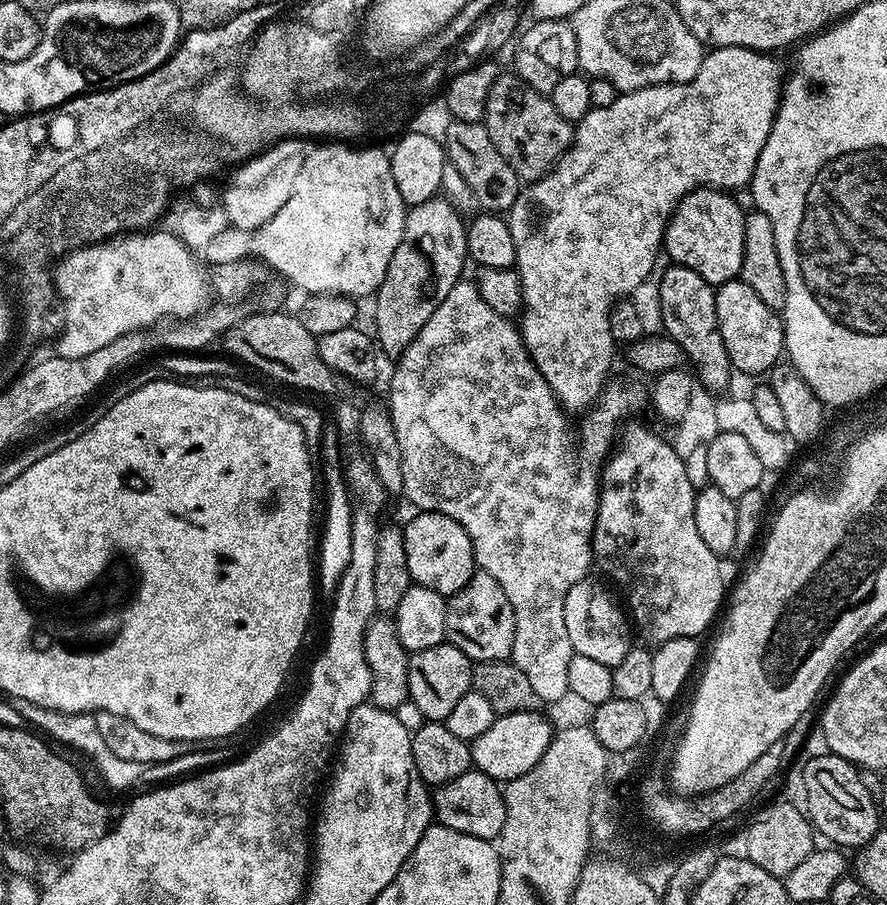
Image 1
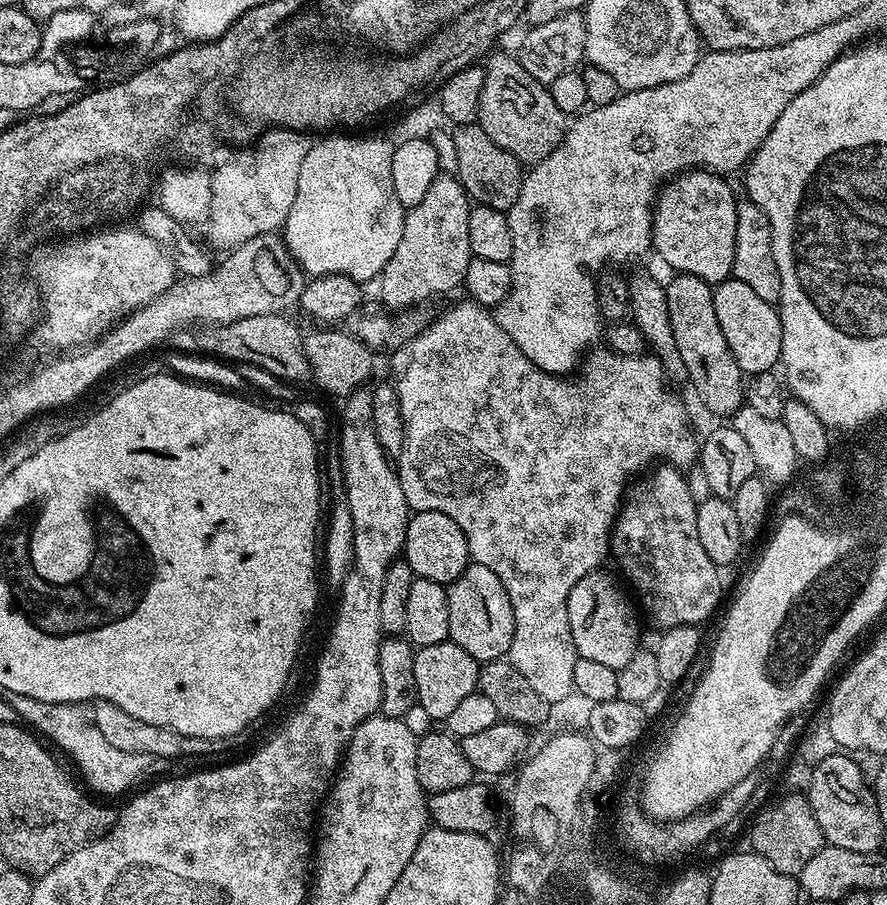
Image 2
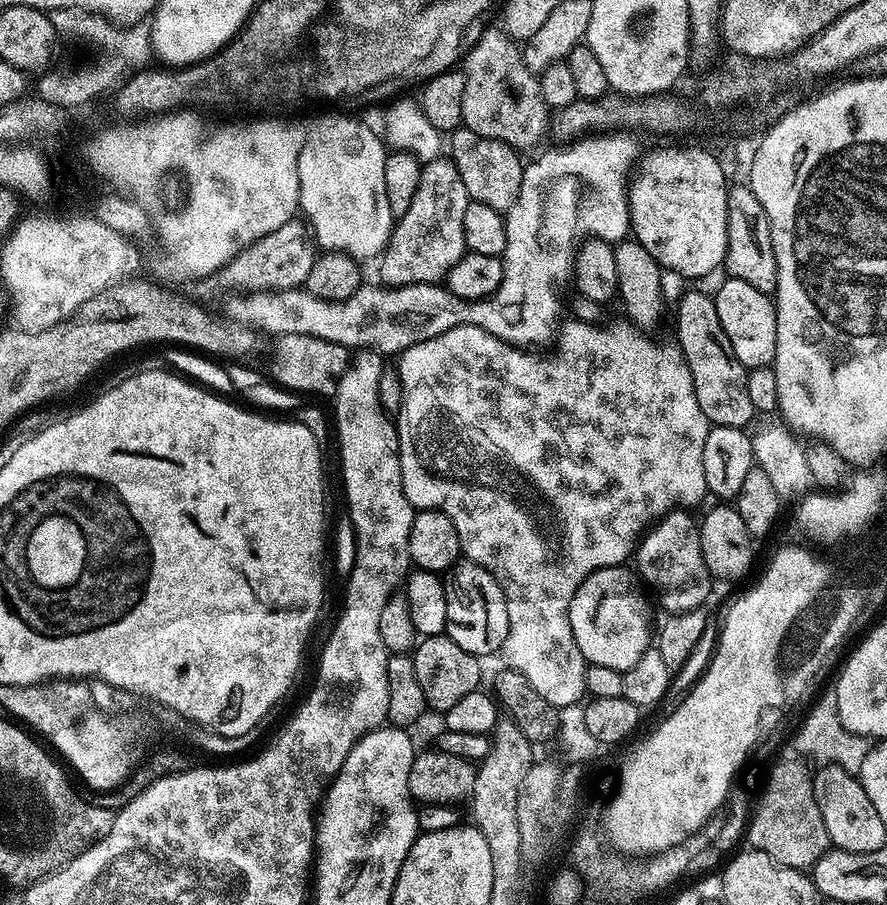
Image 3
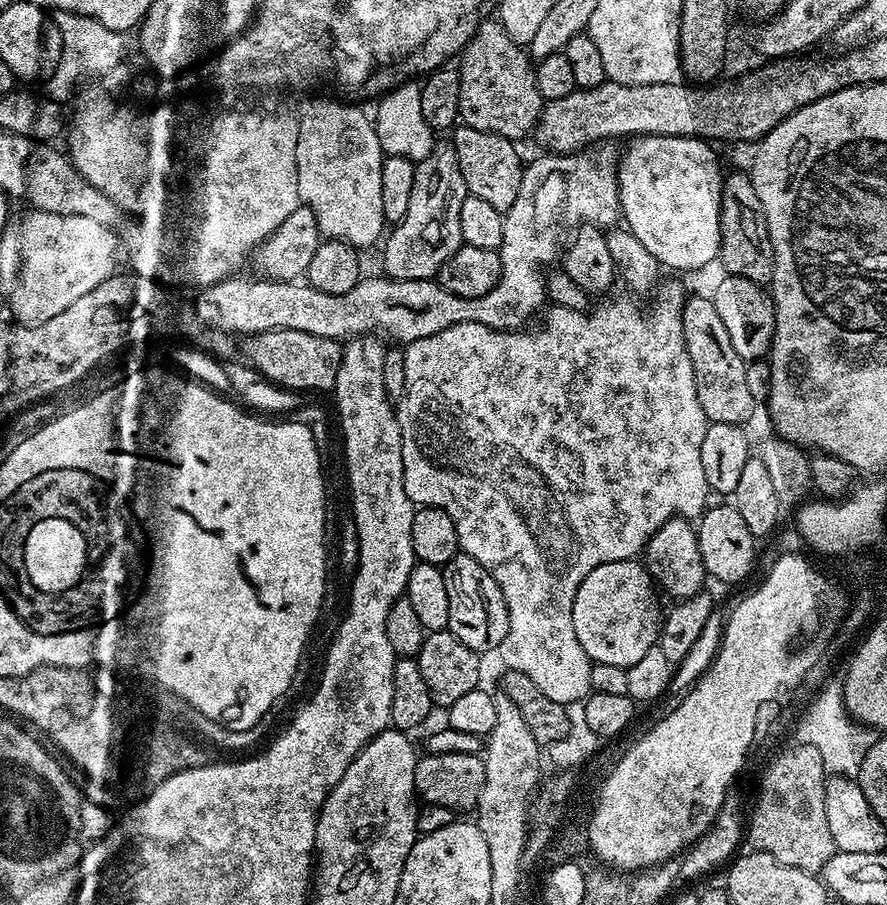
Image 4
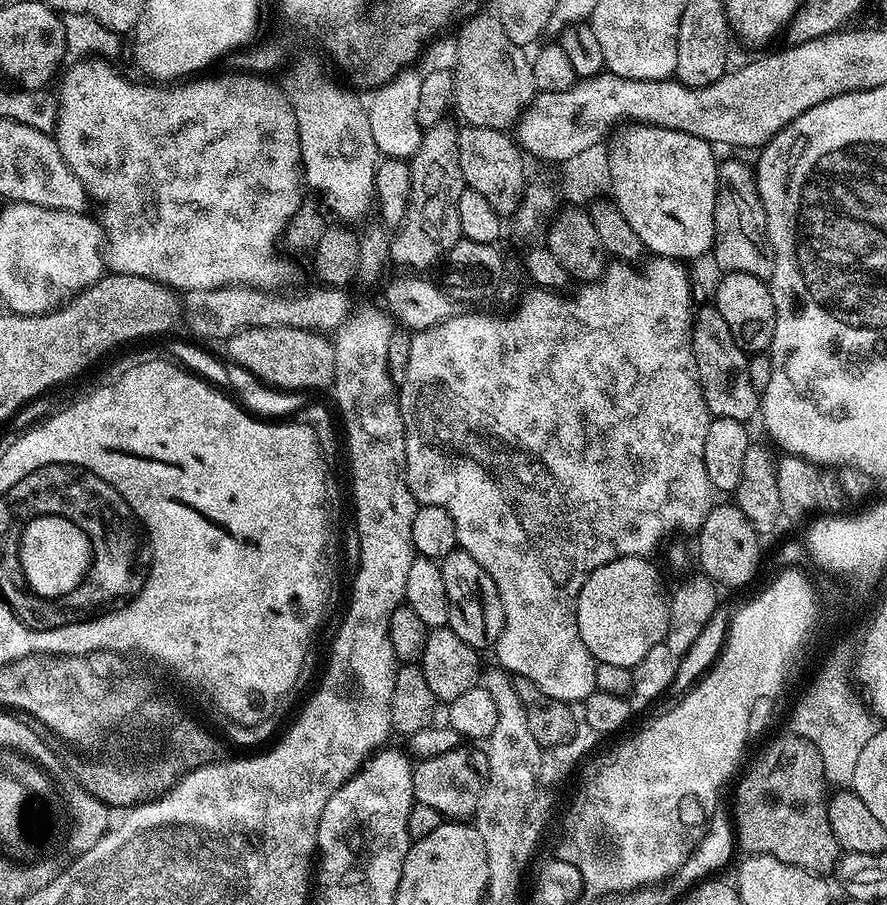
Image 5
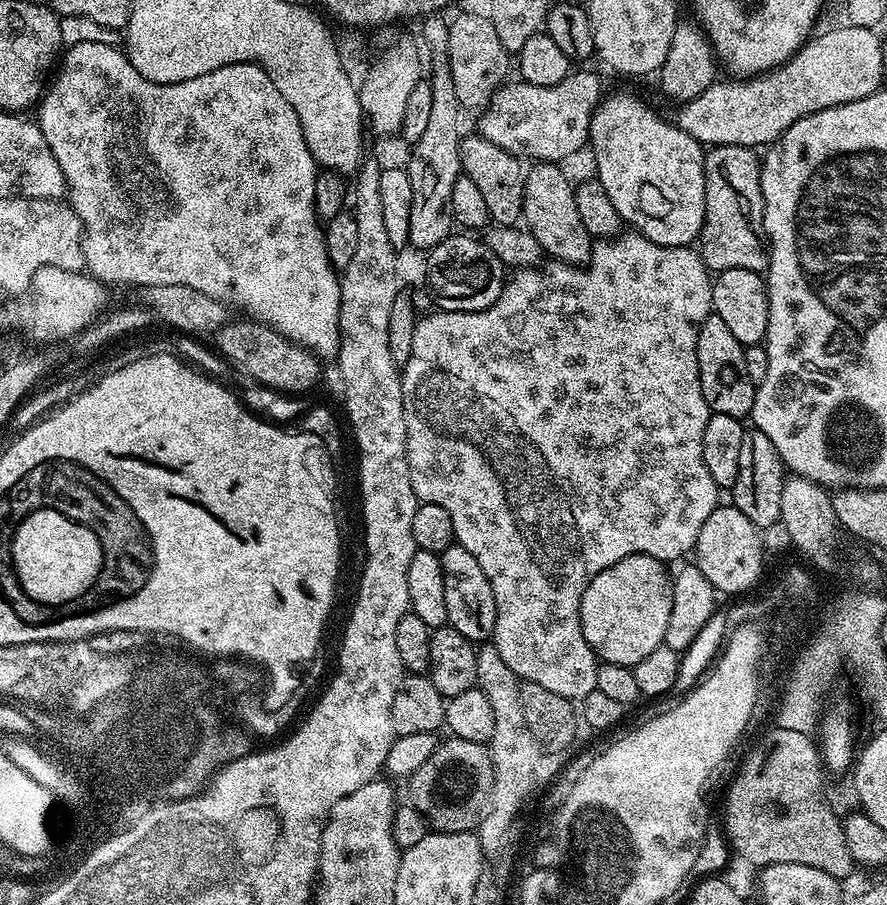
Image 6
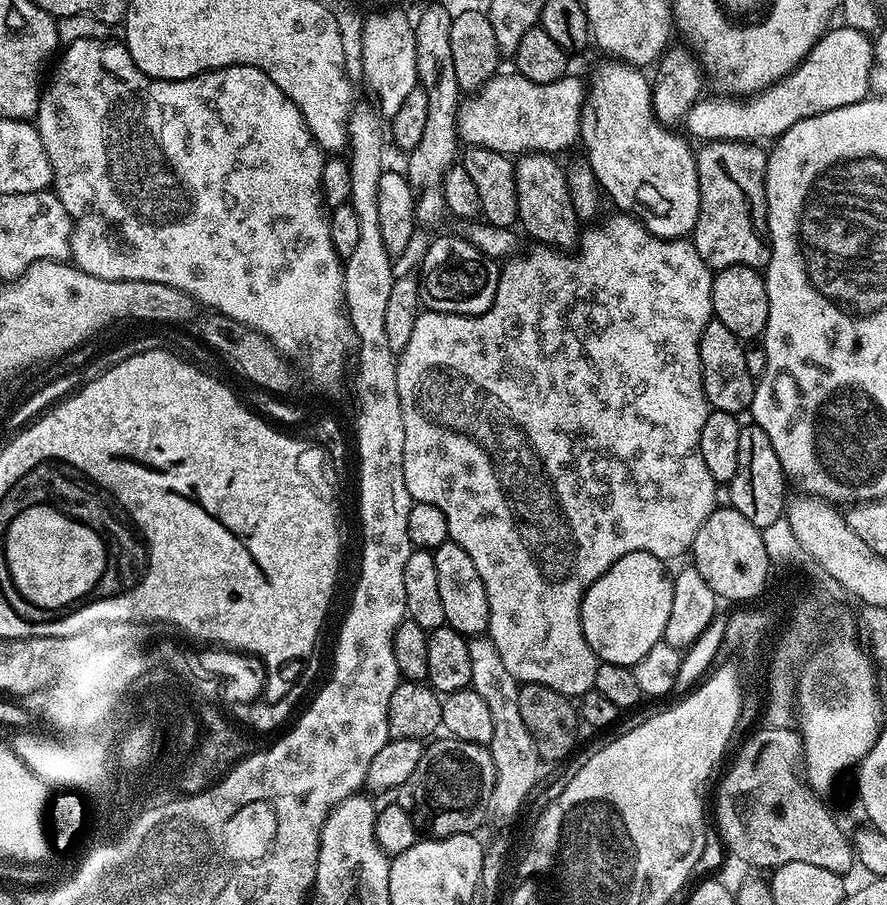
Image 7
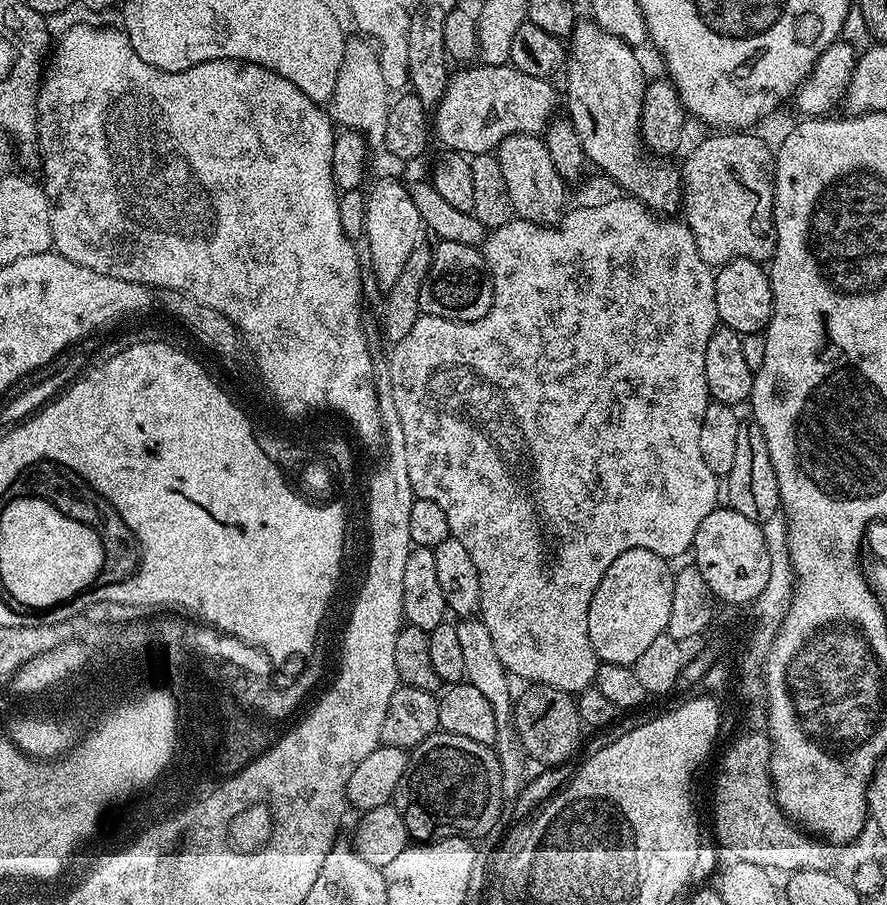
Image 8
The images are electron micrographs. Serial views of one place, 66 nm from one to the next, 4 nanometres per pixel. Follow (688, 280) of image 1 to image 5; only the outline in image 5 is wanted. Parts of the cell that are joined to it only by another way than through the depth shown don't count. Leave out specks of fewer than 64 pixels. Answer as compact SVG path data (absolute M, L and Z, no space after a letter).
M708 306L695 313L692 322L692 349L696 359L696 369L700 375L700 385L704 391L704 401L709 413L715 418L734 418L748 422L760 411L761 393L750 382L748 371L749 353L743 352L730 334L730 326L714 306Z

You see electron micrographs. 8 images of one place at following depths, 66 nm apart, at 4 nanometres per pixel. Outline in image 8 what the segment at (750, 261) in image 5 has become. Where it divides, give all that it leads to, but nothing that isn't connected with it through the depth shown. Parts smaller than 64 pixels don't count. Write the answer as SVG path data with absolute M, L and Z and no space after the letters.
M724 130L719 134L708 134L704 141L689 154L682 164L682 213L688 228L694 234L694 242L698 246L698 254L702 254L702 262L710 266L729 264L731 260L746 258L761 262L771 261L776 252L776 227L772 221L772 203L774 202L774 182L776 181L776 158L773 145L768 145L760 136L755 136L752 130Z

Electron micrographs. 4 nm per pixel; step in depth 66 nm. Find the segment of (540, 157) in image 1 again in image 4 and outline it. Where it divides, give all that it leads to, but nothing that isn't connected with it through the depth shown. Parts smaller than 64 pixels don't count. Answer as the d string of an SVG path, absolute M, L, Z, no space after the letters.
M483 19L460 53L459 110L465 127L486 130L513 142L535 129L542 101L529 53L516 44L497 19Z

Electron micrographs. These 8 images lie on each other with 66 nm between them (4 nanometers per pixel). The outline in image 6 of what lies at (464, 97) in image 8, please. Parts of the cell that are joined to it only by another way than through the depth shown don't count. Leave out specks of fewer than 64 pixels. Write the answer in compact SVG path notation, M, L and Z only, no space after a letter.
M573 71L558 86L507 83L485 111L479 135L517 158L529 156L536 162L559 162L588 144L588 121L602 99L600 80L592 72Z

